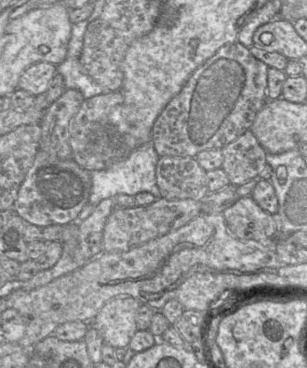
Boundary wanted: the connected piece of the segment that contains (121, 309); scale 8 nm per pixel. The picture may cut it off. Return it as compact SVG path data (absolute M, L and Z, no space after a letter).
M118 296L108 301L90 323L114 348L127 348L138 330L136 313L140 302L130 296Z

